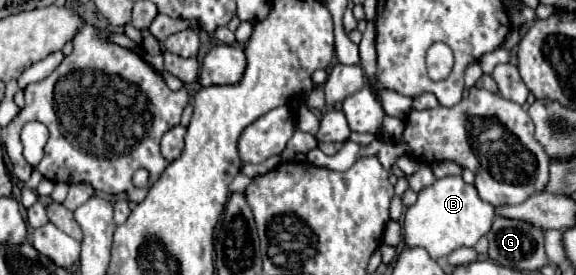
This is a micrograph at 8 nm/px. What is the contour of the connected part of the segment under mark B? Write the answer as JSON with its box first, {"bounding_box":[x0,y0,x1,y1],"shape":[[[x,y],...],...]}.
{"bounding_box":[403,175,495,259],"shape":[[[449,175],[425,187],[417,203],[411,205],[403,219],[403,239],[407,247],[423,247],[433,259],[447,257],[459,247],[473,247],[489,233],[495,219],[495,207],[481,201],[475,185],[467,185],[461,175]]]}

